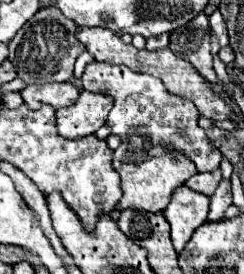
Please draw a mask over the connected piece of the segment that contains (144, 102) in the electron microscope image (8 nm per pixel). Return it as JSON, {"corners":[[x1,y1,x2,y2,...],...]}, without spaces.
{"corners":[[90,62,82,76,82,88,88,92,98,92,114,98,114,106,108,114,106,128,110,130,110,134,120,136,122,142,128,142,130,132,144,132,150,138,152,146,164,146,190,158,196,164,198,172,214,172,220,166,220,150,208,140,206,132,198,126,200,112,194,108,190,100,170,94,164,88,162,80,150,74,132,72,126,66]]}

